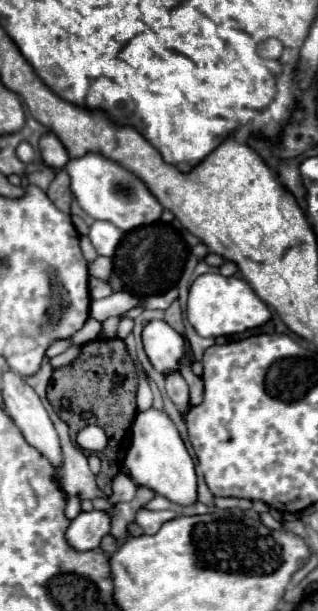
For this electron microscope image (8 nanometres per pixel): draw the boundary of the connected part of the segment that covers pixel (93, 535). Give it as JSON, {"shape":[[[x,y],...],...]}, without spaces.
{"shape":[[[93,509],[87,513],[85,511],[79,513],[71,521],[65,537],[69,545],[73,545],[77,551],[89,551],[89,549],[99,547],[101,539],[109,531],[111,531],[111,515],[107,511]]]}

